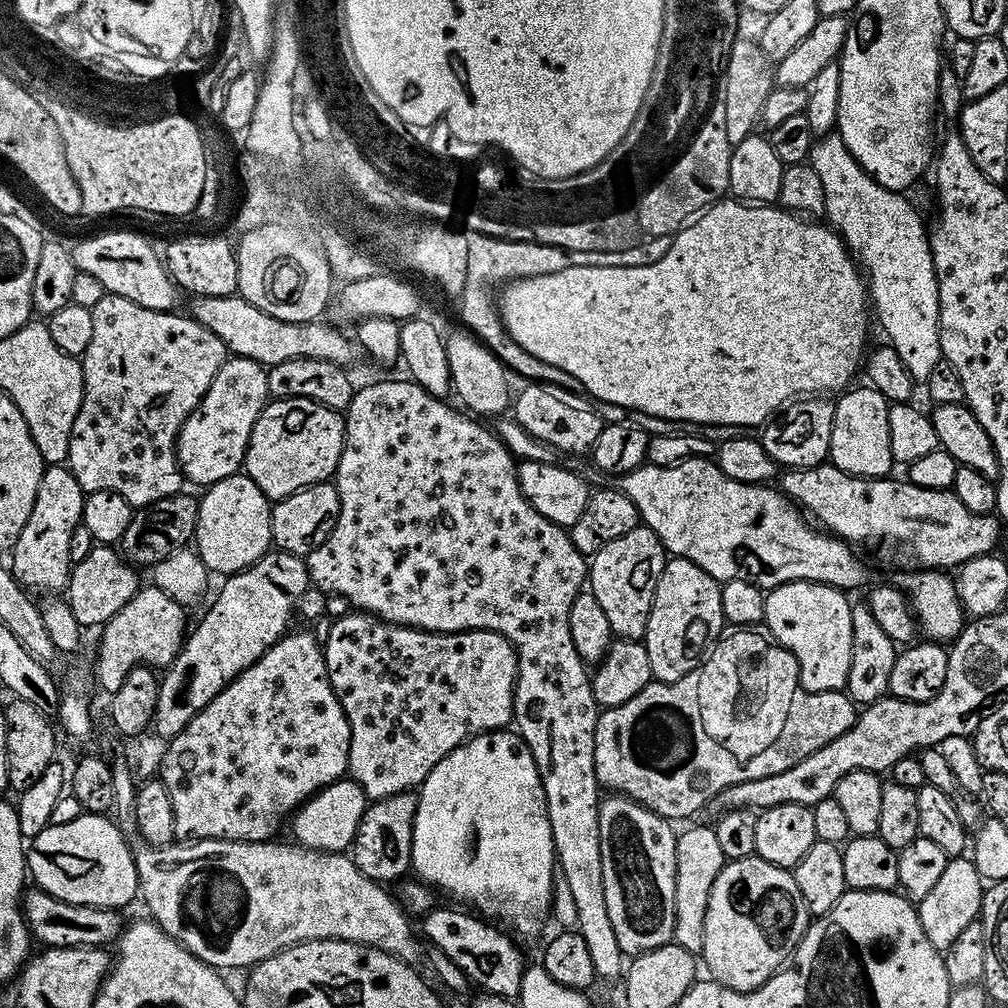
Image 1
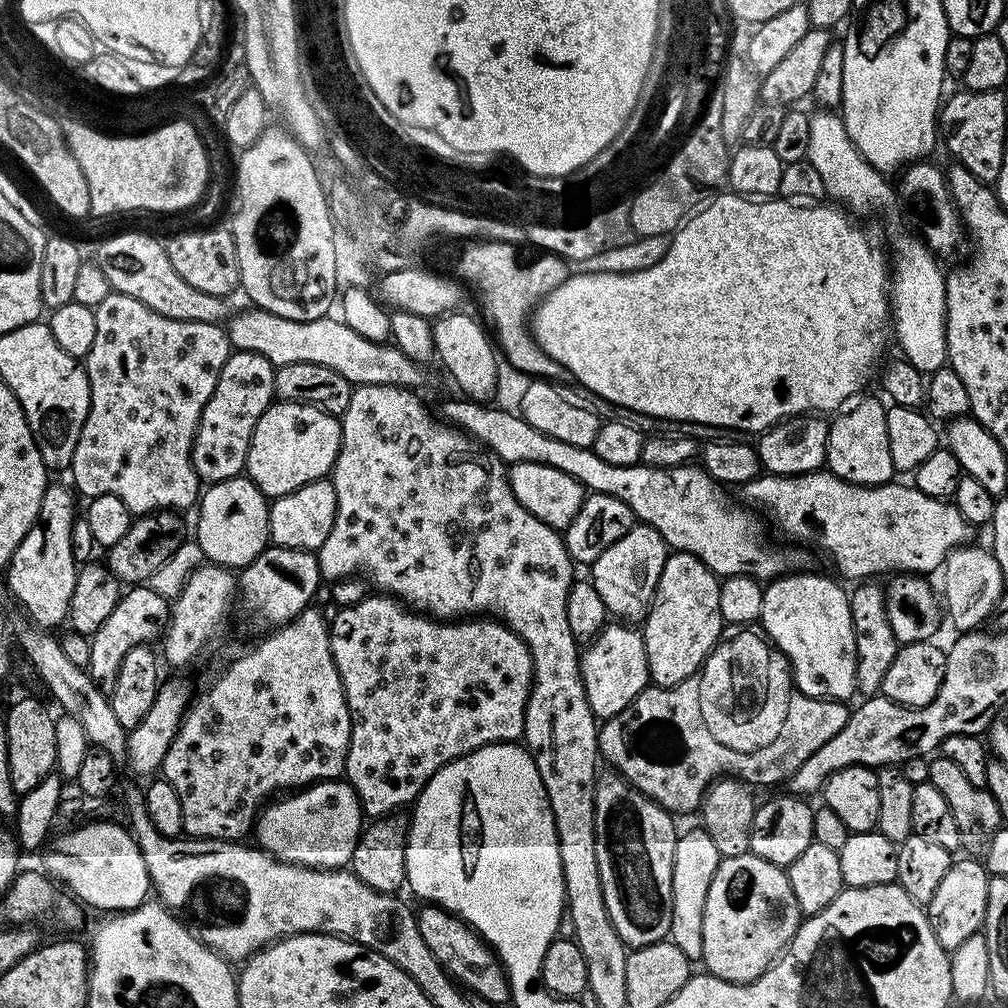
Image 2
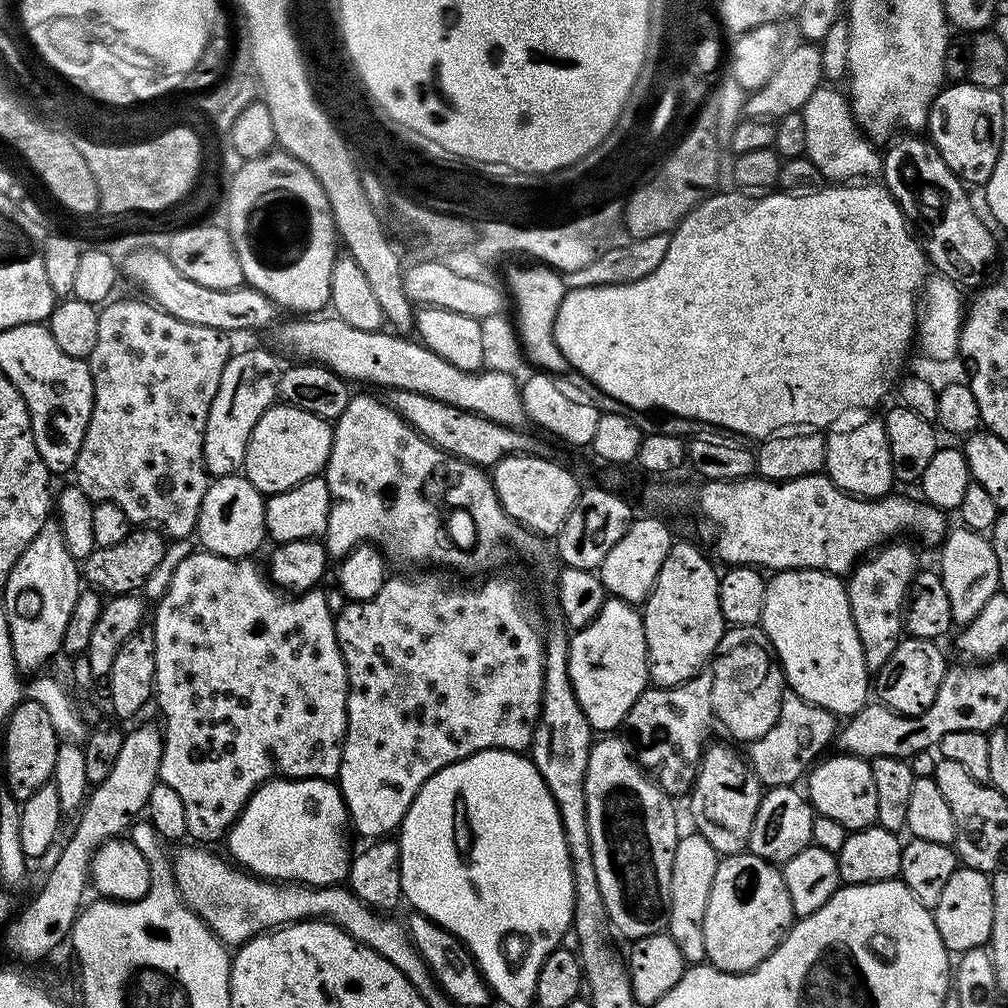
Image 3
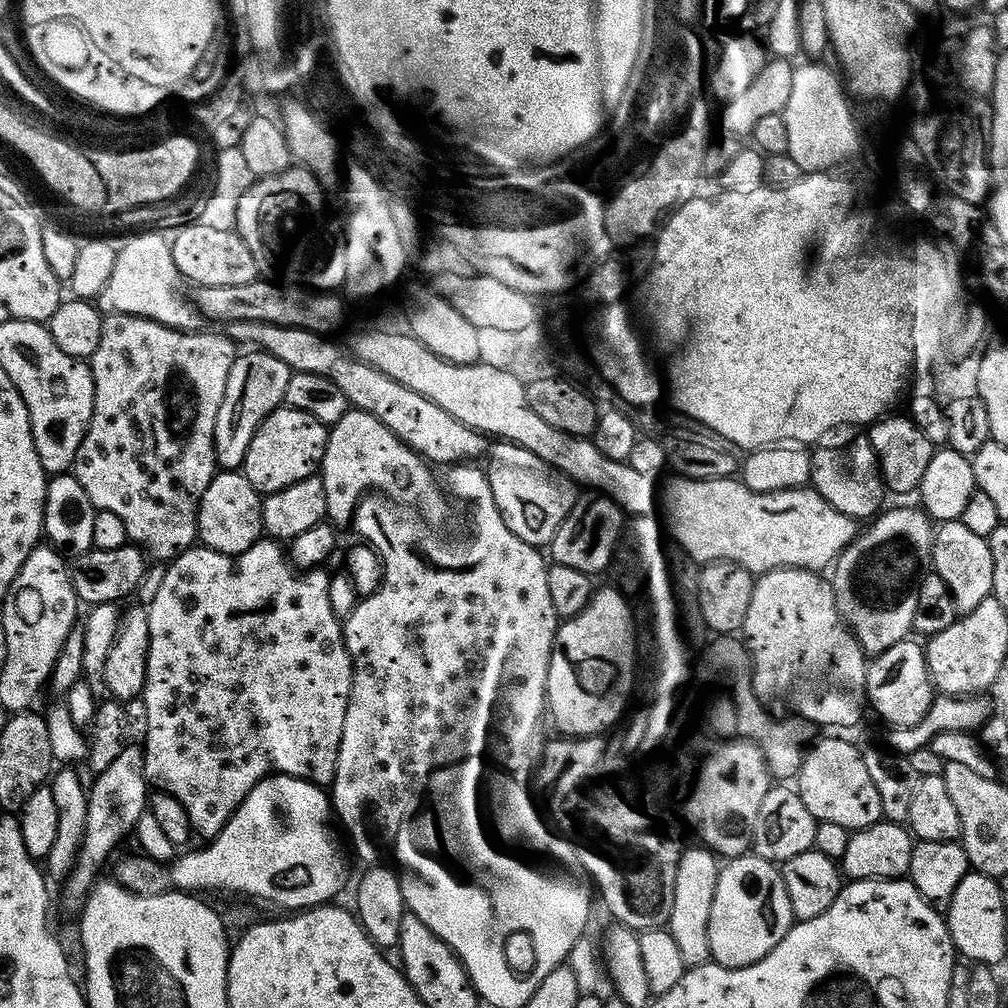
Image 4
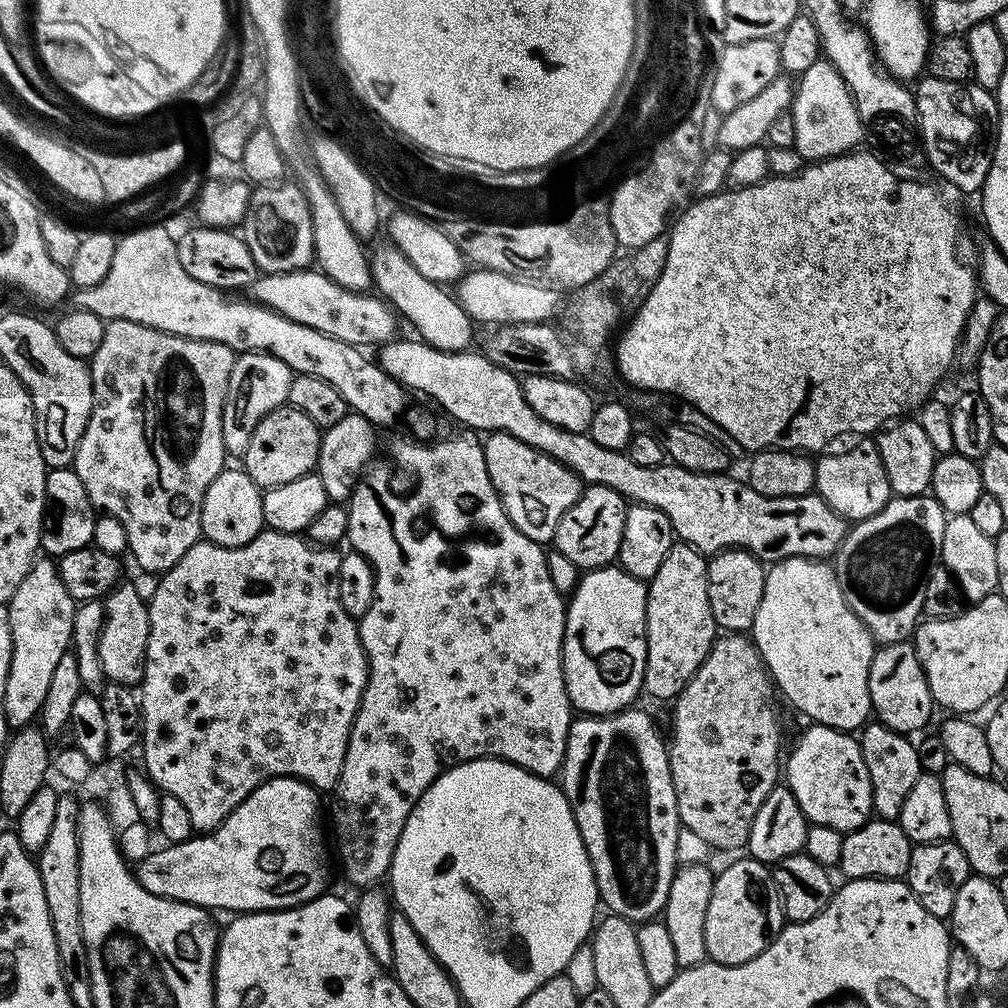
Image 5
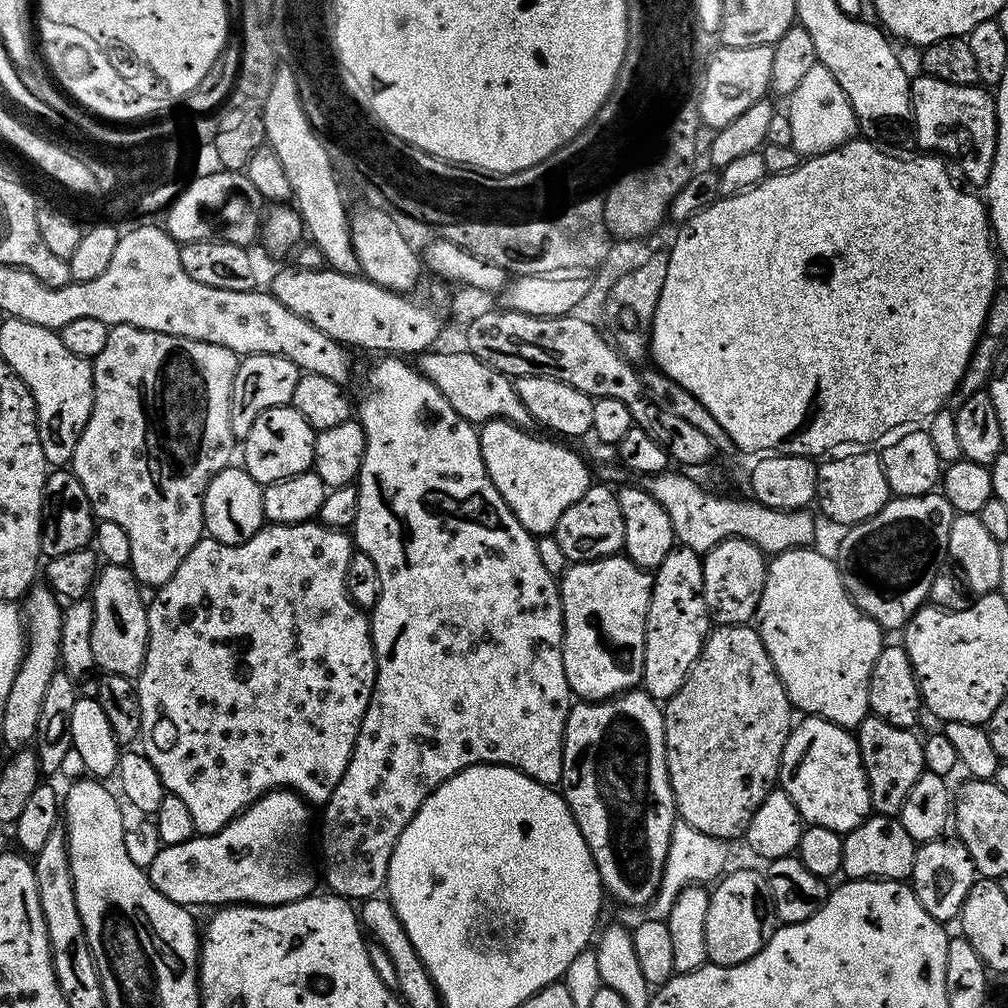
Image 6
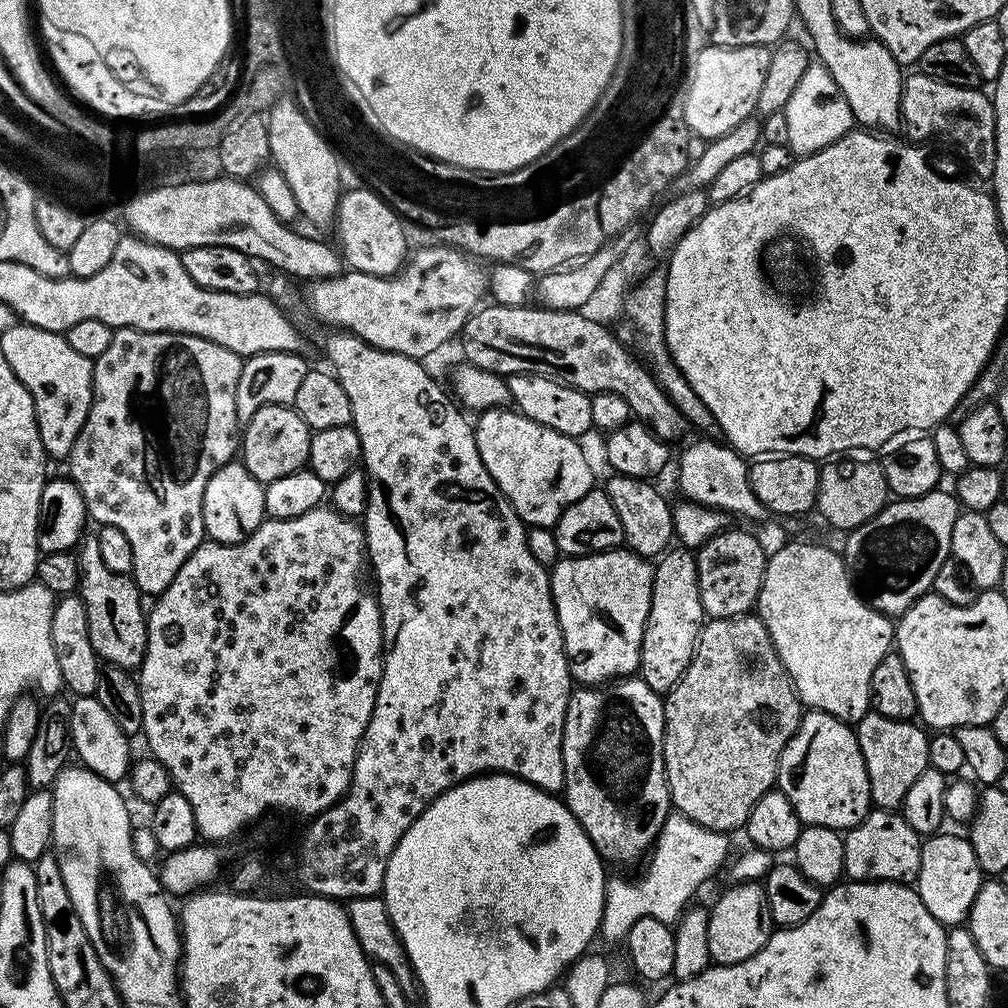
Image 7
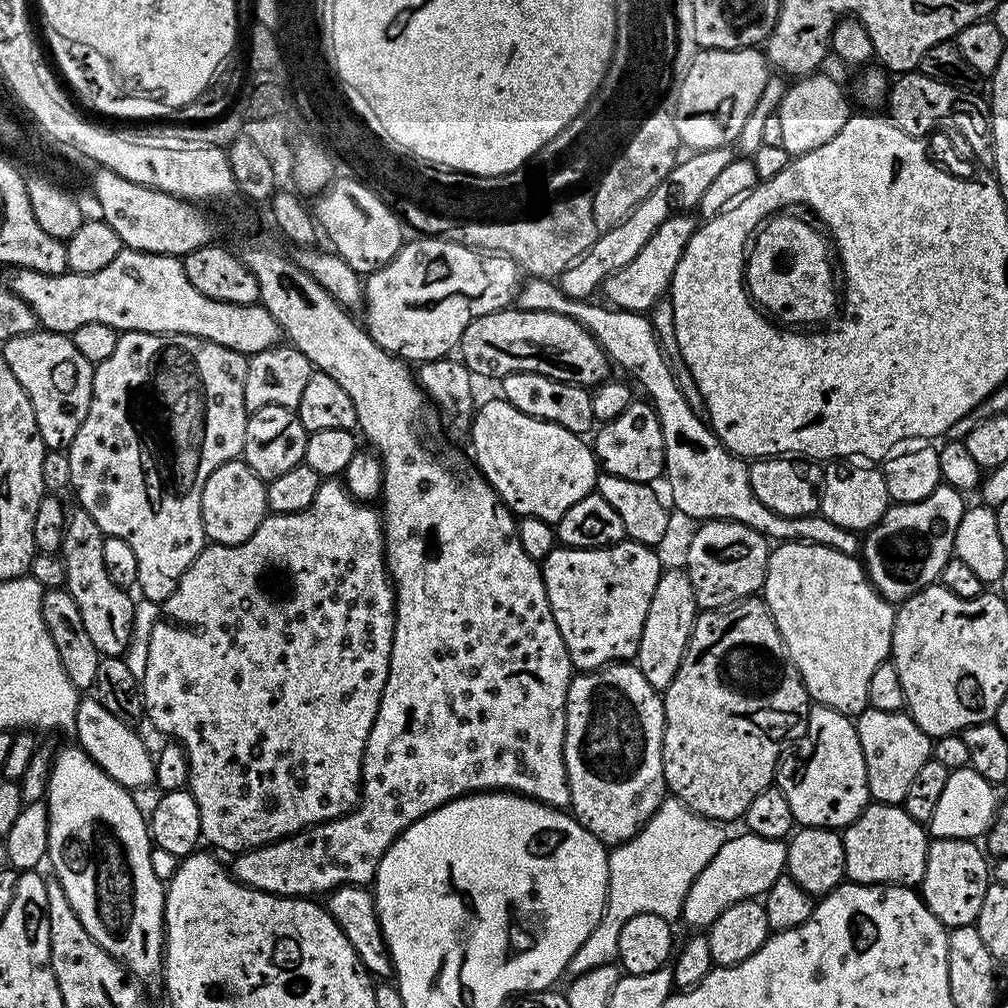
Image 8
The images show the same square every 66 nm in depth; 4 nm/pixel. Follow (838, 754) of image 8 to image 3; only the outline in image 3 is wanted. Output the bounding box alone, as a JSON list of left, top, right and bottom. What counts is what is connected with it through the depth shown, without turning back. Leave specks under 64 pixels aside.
[806,755,878,830]

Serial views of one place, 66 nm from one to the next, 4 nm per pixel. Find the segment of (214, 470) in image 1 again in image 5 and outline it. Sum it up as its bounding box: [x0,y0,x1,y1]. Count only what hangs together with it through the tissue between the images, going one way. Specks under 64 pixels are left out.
[222,352,293,457]

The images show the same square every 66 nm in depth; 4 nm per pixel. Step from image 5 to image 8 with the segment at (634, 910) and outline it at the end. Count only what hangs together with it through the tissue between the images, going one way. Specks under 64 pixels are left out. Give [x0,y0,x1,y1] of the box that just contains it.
[564,662,666,846]

